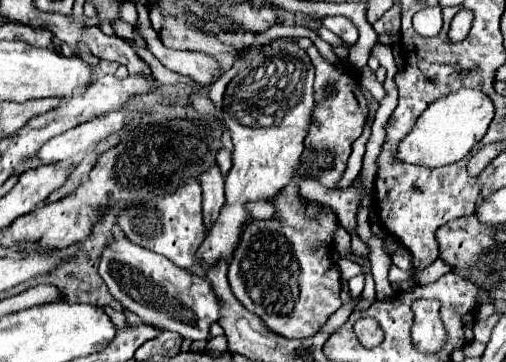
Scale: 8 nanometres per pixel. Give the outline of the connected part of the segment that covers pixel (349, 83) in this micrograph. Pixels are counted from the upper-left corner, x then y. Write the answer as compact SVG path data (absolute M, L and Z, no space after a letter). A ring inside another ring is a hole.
M316 47L306 49L306 53L310 55L314 67L316 67L316 83L314 83L314 91L316 91L316 99L318 99L318 107L314 109L314 123L308 129L306 135L306 147L330 147L330 151L334 151L336 161L334 167L330 171L322 171L322 175L318 175L318 181L322 185L336 185L344 171L346 171L346 161L352 153L352 143L362 135L362 125L366 119L366 111L368 111L368 101L364 99L364 95L360 93L356 79L352 75L348 75L344 69L338 69L336 65L328 63Z

